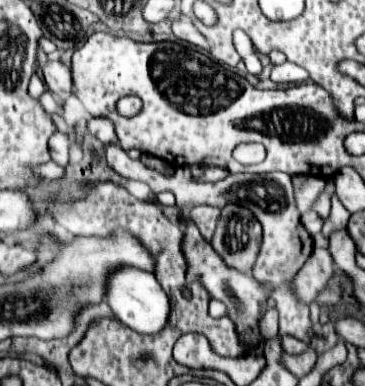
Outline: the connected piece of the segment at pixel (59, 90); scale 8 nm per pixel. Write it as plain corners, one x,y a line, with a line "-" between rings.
48,61
42,67
42,73
44,73
44,81
46,81
48,89
58,97
60,103
64,103
72,95
70,69
60,61

